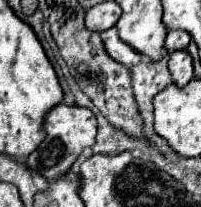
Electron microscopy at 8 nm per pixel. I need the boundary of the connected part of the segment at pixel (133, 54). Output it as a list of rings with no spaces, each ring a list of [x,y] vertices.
[[[110,28],[106,32],[102,32],[102,40],[104,40],[104,46],[108,50],[108,54],[118,60],[120,64],[126,64],[126,66],[136,66],[144,56],[136,50],[132,50],[132,46],[124,44],[120,38],[118,38],[118,32],[116,28]]]

